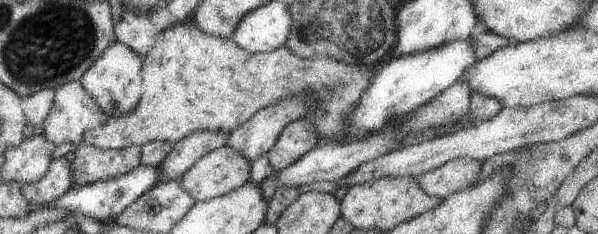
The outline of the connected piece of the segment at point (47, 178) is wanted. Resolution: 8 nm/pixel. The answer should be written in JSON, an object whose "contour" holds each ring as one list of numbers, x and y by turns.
{"contour":[[61,156,49,164,46,174,35,183,24,183,21,185,22,194,28,202,36,203,40,208,46,203,61,197,73,186,72,164]]}

